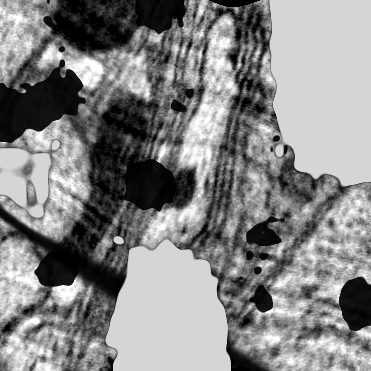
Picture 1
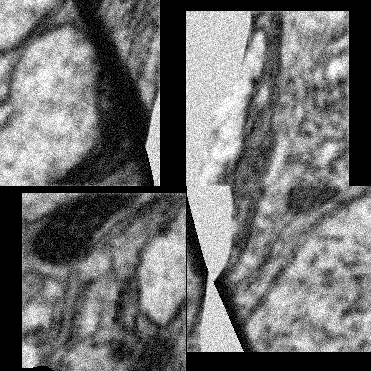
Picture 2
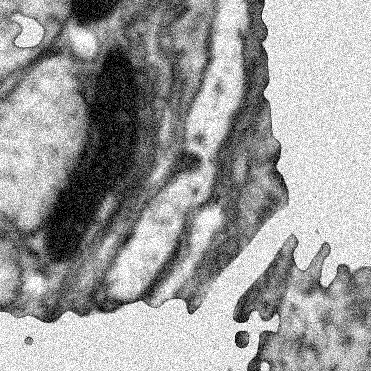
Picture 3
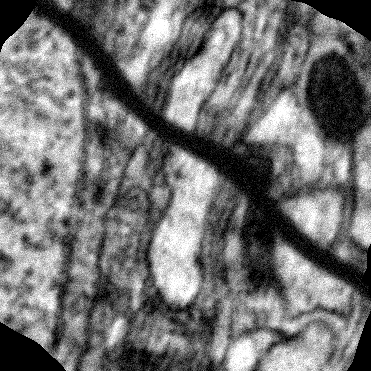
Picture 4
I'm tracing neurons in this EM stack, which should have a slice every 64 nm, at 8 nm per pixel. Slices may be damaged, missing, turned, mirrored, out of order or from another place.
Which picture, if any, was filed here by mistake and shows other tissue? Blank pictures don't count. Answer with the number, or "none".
none

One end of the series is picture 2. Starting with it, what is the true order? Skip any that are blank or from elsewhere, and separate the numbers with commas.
2, 3, 1, 4

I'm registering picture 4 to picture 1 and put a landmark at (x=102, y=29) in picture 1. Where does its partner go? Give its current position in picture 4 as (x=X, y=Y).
(x=328, y=102)

